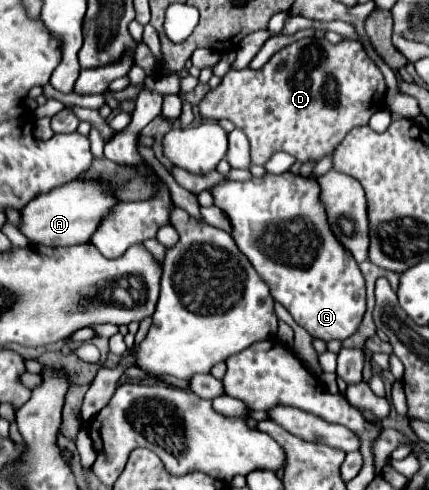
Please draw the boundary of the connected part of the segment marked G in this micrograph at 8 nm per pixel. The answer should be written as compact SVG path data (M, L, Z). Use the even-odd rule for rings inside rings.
M285 172L285 174L267 174L265 178L251 178L247 182L225 182L213 190L213 204L227 214L227 218L231 222L231 236L233 236L235 244L249 258L249 262L255 266L255 270L261 274L261 278L271 286L271 294L273 294L275 302L283 304L299 326L303 326L313 338L321 338L325 342L335 340L335 338L345 340L357 330L357 326L361 324L363 312L365 312L365 280L359 270L359 264L347 254L347 250L343 250L343 246L339 246L339 242L335 242L335 238L327 226L327 216L323 214L323 208L319 206L319 184L315 180L301 178L293 172Z

